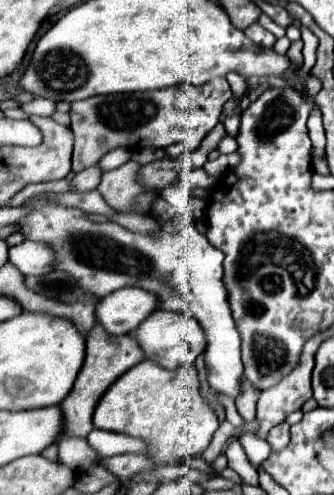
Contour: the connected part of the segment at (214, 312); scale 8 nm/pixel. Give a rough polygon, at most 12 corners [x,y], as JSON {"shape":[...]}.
{"shape":[[37,201],[19,219],[55,269],[107,297],[141,287],[207,335],[209,383],[239,395],[225,255],[189,213],[159,233]]}

